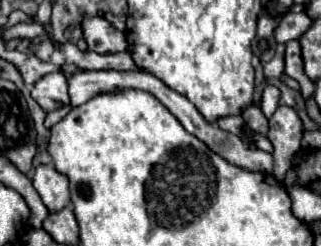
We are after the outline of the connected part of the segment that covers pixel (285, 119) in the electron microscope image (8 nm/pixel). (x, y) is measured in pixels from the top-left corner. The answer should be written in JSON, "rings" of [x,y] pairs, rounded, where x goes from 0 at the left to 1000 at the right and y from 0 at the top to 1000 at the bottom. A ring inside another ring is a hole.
{"rings":[[[863,435],[850,476],[838,484],[832,565],[850,581],[854,679],[850,711],[882,740],[888,703],[900,691],[900,646],[913,622],[938,614],[938,549],[944,516],[925,459],[907,435]]]}

